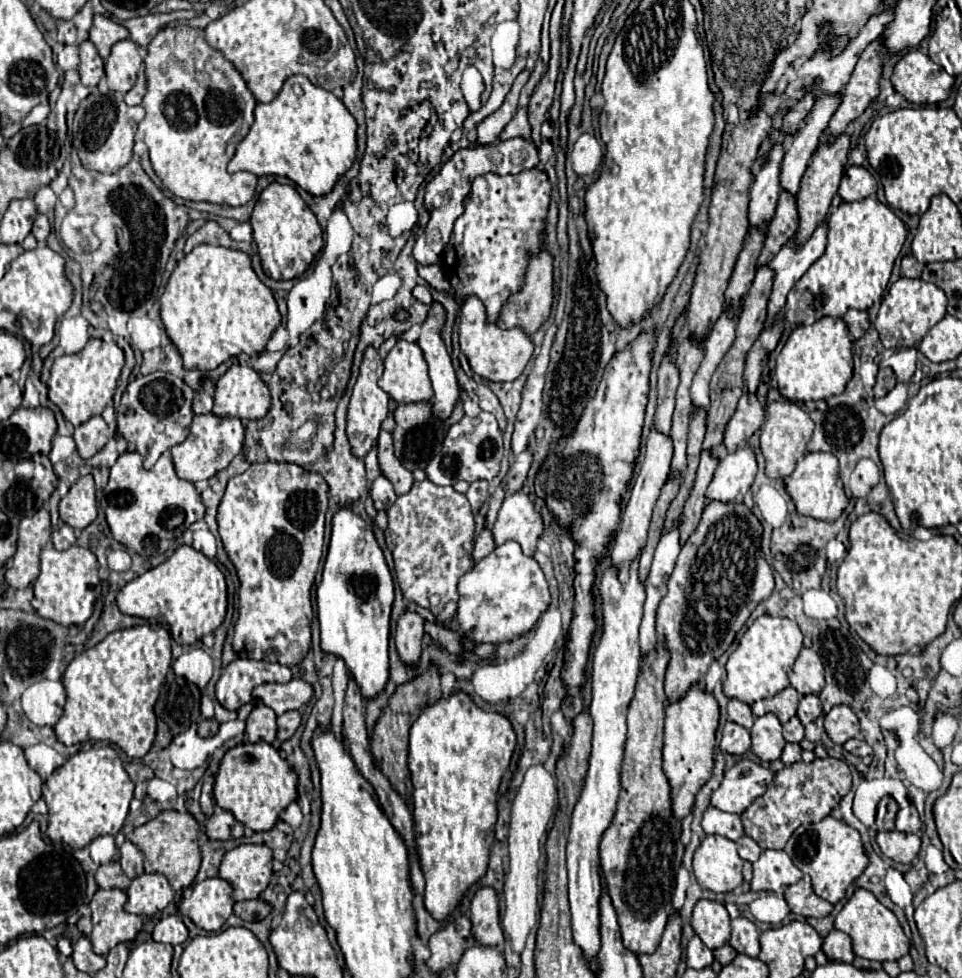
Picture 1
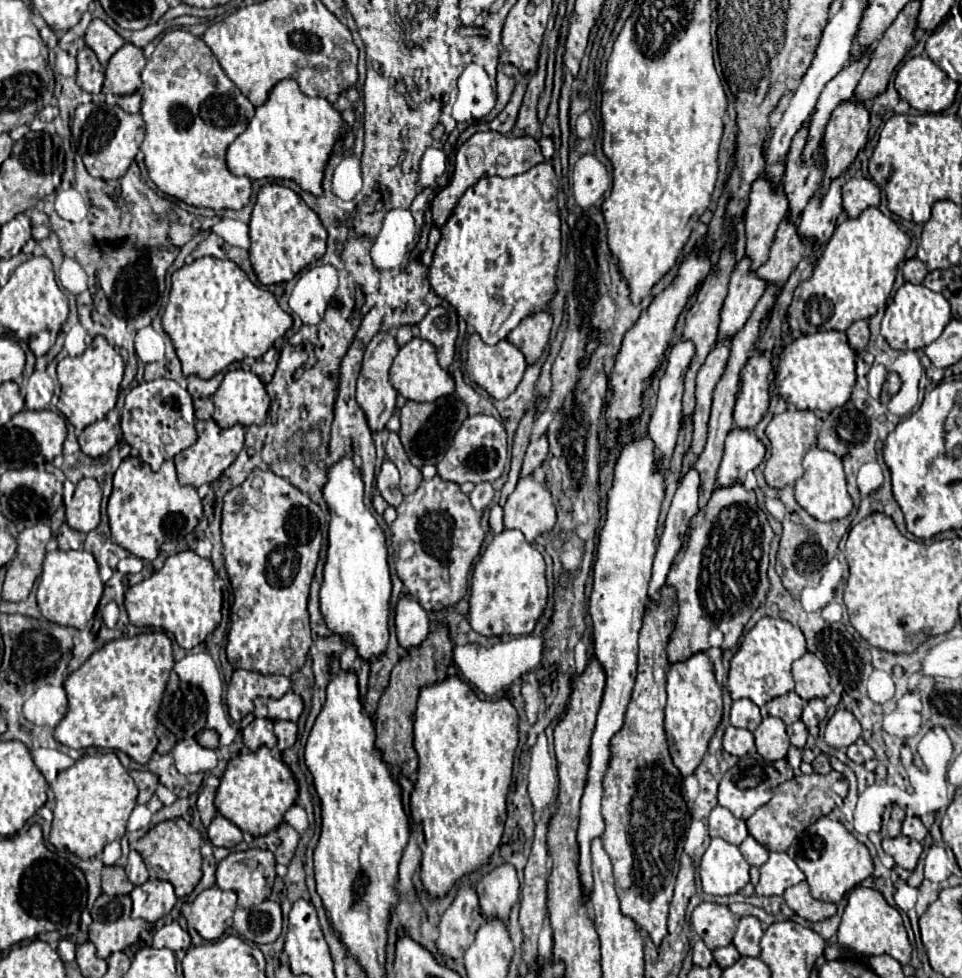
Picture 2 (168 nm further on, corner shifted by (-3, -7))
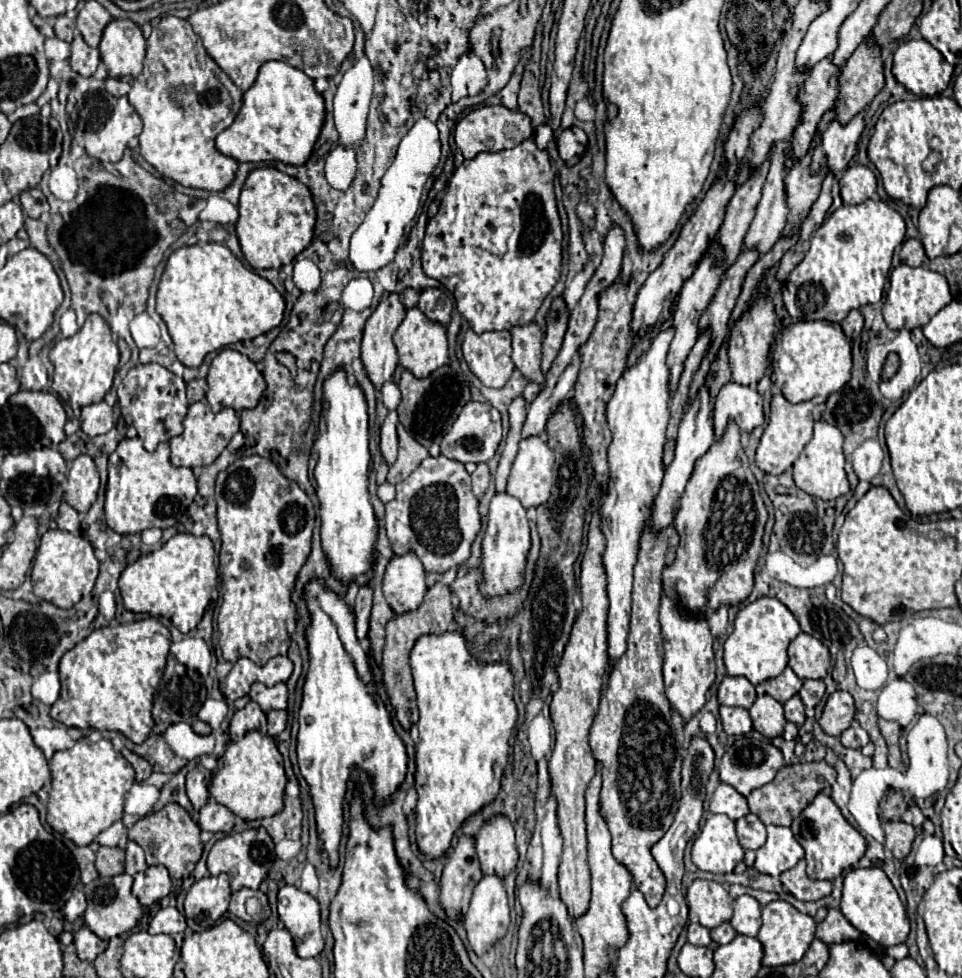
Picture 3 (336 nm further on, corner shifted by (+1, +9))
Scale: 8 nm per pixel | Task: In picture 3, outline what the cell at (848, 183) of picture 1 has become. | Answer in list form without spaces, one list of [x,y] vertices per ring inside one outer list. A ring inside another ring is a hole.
[[[854,164],[846,168],[838,184],[844,204],[862,204],[864,200],[876,194],[876,176],[870,168],[862,164]]]

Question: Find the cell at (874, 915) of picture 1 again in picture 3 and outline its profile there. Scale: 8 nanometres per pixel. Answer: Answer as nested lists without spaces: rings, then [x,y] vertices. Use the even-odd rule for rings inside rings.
[[[852,868],[844,876],[844,890],[840,910],[846,920],[862,934],[870,936],[874,942],[884,946],[896,946],[906,942],[910,932],[910,922],[906,916],[906,908],[898,898],[896,888],[892,886],[890,878],[884,874],[882,868]]]

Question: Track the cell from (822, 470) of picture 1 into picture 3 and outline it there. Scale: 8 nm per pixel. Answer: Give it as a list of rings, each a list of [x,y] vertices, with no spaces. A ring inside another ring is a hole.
[[[818,420],[814,424],[812,440],[806,444],[806,448],[800,452],[798,460],[794,462],[796,486],[802,488],[804,492],[812,494],[812,496],[822,498],[822,500],[834,500],[834,498],[850,492],[848,478],[846,478],[846,472],[844,472],[842,444],[844,444],[842,432],[836,426],[832,426],[832,424],[824,422],[824,420]]]

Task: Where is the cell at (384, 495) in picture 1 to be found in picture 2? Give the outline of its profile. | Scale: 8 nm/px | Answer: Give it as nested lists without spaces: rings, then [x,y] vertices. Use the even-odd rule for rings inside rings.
[[[384,460],[382,464],[382,470],[378,474],[378,480],[376,480],[376,488],[380,490],[382,498],[390,504],[390,506],[400,506],[402,502],[402,492],[398,488],[398,470],[396,466],[390,462],[390,460]]]

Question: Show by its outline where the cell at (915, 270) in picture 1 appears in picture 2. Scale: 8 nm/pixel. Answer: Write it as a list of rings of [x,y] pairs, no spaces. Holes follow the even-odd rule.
[[[912,258],[912,260],[906,260],[906,266],[904,266],[904,280],[906,282],[912,282],[912,284],[922,284],[924,278],[928,274],[928,268],[924,262],[920,262],[918,258]]]

